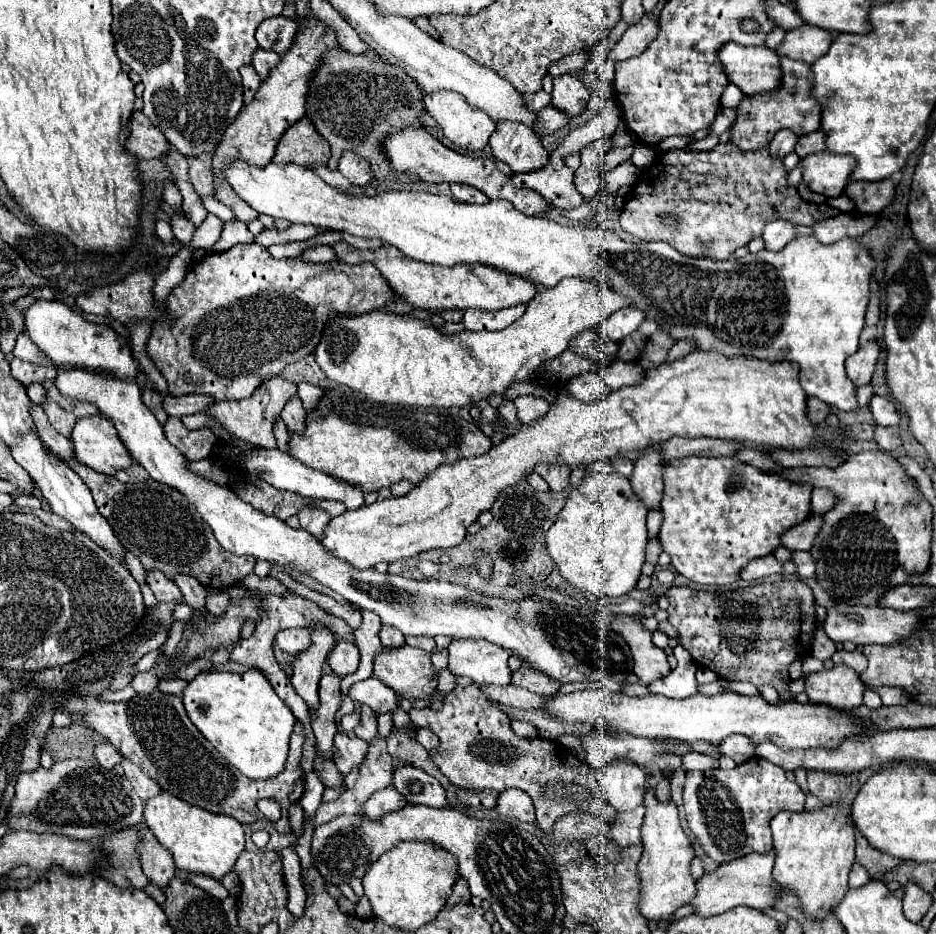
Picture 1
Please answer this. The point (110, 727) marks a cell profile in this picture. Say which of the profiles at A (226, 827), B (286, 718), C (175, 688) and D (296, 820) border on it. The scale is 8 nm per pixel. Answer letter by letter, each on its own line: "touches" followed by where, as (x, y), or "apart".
A: touches (203, 808)
B: touches (225, 757)
C: touches (167, 692)
D: touches (288, 813)

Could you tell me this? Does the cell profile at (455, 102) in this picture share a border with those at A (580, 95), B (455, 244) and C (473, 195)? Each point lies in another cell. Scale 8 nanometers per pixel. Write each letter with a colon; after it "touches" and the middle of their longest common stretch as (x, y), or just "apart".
A: apart
B: apart
C: apart

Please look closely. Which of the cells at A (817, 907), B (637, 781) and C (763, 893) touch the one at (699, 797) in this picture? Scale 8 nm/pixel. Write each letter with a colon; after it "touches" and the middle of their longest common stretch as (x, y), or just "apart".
A: touches (773, 817)
B: apart
C: touches (745, 855)

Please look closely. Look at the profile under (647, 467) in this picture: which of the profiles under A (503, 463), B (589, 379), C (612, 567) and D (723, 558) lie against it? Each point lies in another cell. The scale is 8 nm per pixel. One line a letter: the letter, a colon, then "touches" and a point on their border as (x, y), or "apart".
A: touches (648, 449)
B: apart
C: touches (637, 495)
D: touches (663, 483)

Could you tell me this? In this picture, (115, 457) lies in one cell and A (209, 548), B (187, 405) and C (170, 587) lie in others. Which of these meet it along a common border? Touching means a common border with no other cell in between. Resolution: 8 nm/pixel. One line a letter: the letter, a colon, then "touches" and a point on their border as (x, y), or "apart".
A: touches (92, 469)
B: apart
C: apart

